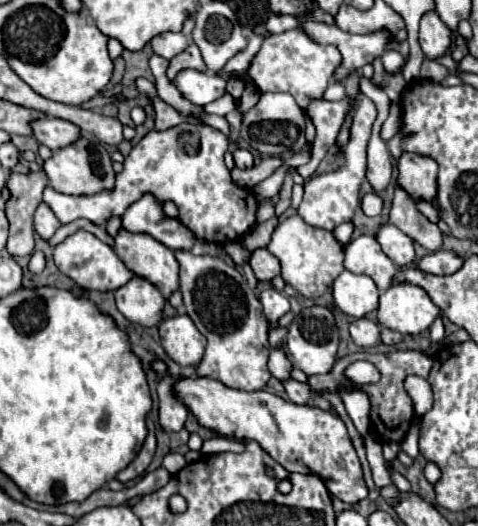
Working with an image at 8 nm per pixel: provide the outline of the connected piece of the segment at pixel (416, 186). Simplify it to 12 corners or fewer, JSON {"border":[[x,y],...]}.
{"border":[[406,153],[398,161],[396,185],[414,201],[432,203],[438,165]]}

